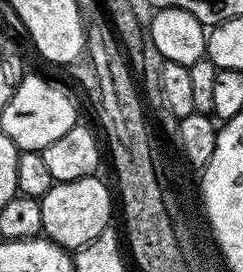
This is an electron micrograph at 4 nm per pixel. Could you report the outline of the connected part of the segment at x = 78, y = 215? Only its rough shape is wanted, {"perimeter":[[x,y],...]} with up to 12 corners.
{"perimeter":[[102,176],[60,181],[39,202],[47,240],[83,251],[107,232]]}

